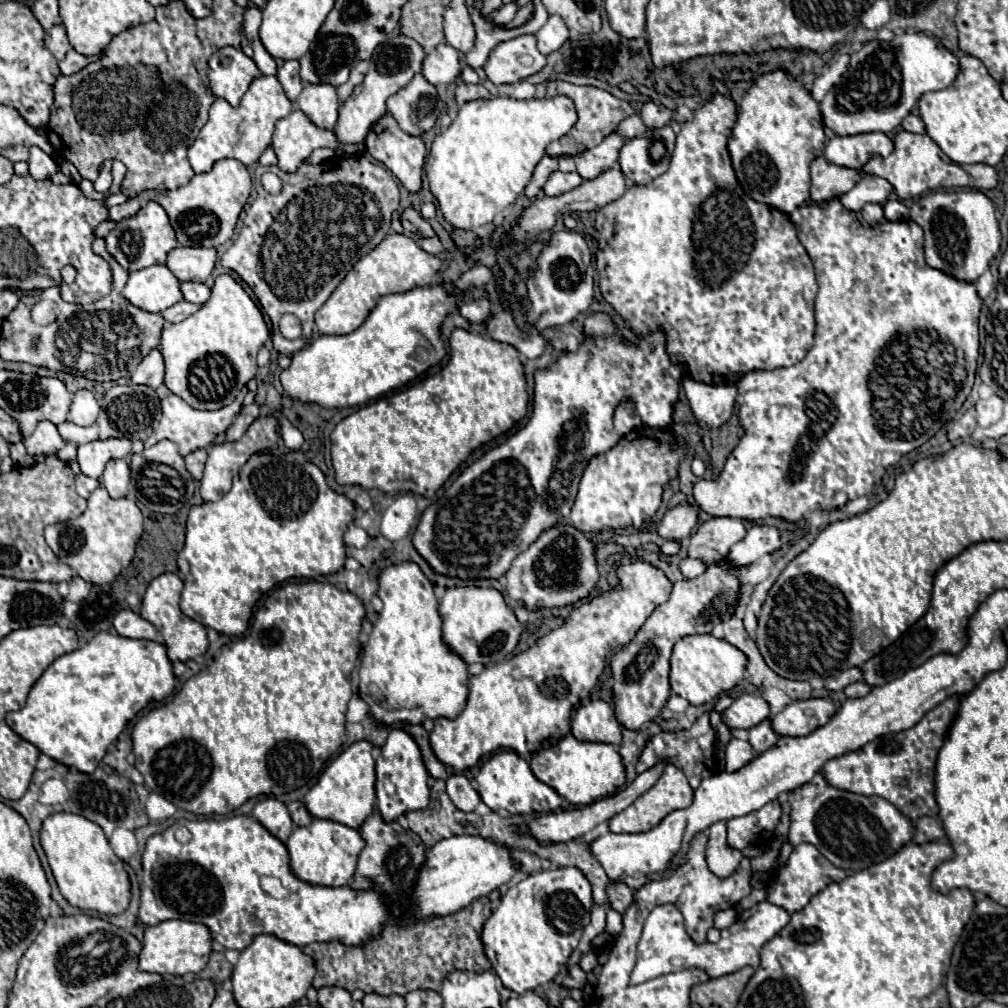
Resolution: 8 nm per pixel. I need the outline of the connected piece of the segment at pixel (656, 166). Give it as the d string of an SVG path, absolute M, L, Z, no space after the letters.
M671 126L651 130L647 136L627 140L619 152L619 166L631 184L649 184L667 172L675 148Z

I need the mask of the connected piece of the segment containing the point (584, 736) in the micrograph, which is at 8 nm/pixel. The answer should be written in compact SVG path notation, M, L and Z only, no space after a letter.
M591 700L577 708L571 720L571 734L583 742L621 744L621 728L613 708L603 700Z

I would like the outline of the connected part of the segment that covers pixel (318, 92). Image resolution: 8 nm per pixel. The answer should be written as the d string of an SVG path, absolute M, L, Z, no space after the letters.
M305 84L297 98L297 106L317 126L333 130L339 114L337 92L329 84Z

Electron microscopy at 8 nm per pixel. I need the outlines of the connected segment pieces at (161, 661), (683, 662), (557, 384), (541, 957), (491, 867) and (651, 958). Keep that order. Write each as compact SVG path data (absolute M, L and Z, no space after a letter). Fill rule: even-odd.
M99 632L83 648L57 658L31 688L25 708L9 712L5 720L15 734L31 742L55 762L77 768L79 772L93 772L107 754L107 748L125 730L127 722L133 720L149 702L165 700L173 688L175 676L165 646L149 640L131 640L111 632Z
M711 634L685 636L675 644L671 654L671 674L669 674L671 692L683 696L695 706L711 702L721 692L731 690L743 680L745 664L747 664L745 654L725 640L713 638Z
M591 314L585 318L585 342L579 346L577 352L573 354L563 354L557 362L553 362L549 368L545 370L537 370L535 372L535 396L533 396L533 414L527 422L525 428L521 428L519 432L515 432L511 438L507 438L501 446L489 450L485 456L481 456L477 462L473 462L465 472L459 474L459 478L443 492L443 496L433 502L421 516L419 520L419 526L415 528L413 532L413 546L415 550L425 558L425 562L433 568L433 572L437 574L445 574L445 576L451 576L451 578L461 578L461 580L481 580L481 578L495 578L499 580L501 576L505 576L507 568L511 566L511 562L515 560L515 556L519 552L523 552L527 546L531 546L547 528L553 528L557 524L561 524L563 520L569 518L569 512L571 512L571 506L575 502L575 496L577 496L577 486L579 486L579 480L581 480L581 474L587 466L587 462L595 456L595 454L603 454L607 450L611 450L617 442L619 442L619 436L613 432L613 412L615 412L615 406L621 402L621 400L633 400L635 402L635 410L639 416L643 416L643 424L645 426L651 426L651 428L669 428L671 426L671 414L673 414L673 404L677 402L677 392L679 392L679 380L685 376L683 368L681 366L675 366L671 364L667 352L665 352L665 334L661 332L655 332L651 336L647 336L645 340L639 340L639 346L625 346L615 330L615 324L611 322L611 318L607 314ZM593 338L605 338L607 346L603 350L599 350L597 346L593 346Z
M579 868L533 872L511 886L501 896L501 902L493 908L493 914L485 920L479 934L485 956L503 986L523 994L555 980L577 946L583 928L589 924L591 908L591 884L587 884Z
M453 836L437 842L427 852L427 860L419 872L417 888L413 892L415 900L415 918L447 916L453 914L473 900L487 896L495 888L507 884L521 864L513 858L511 848L495 844L483 836Z
M761 902L755 904L749 910L743 910L737 918L737 922L725 930L721 930L721 940L717 944L701 944L697 946L683 922L683 914L673 906L673 904L663 904L655 906L651 914L645 920L643 926L643 936L637 946L637 964L631 972L631 984L641 984L651 978L657 978L661 974L677 972L683 968L701 968L709 974L709 978L719 978L731 972L737 972L743 966L759 966L759 952L761 948L789 922L789 912L771 904L771 902Z

